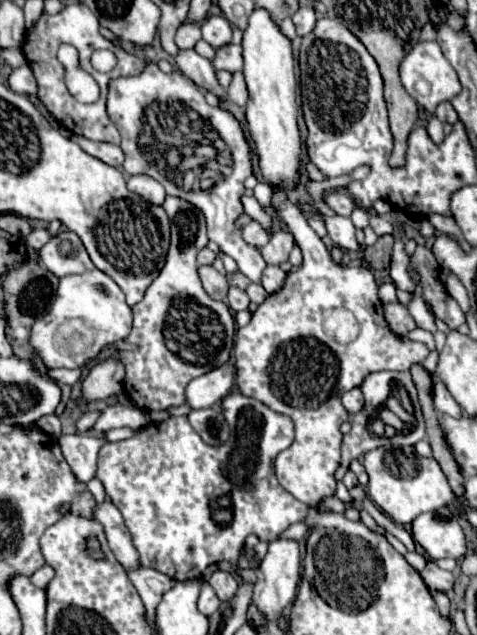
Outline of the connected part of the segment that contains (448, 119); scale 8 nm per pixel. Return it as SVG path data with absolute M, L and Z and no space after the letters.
M444 101L444 103L438 105L436 115L438 115L438 119L440 119L442 123L452 123L452 125L454 125L454 123L458 121L458 113L454 111L454 107L452 107L448 101Z

